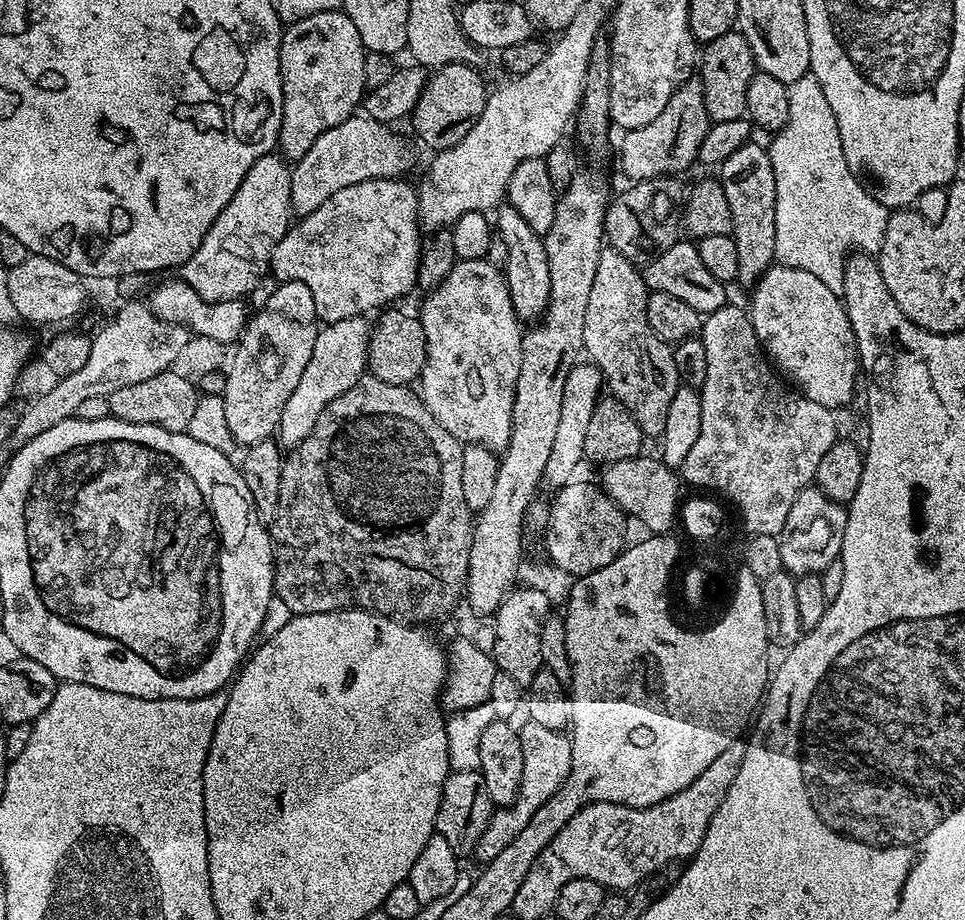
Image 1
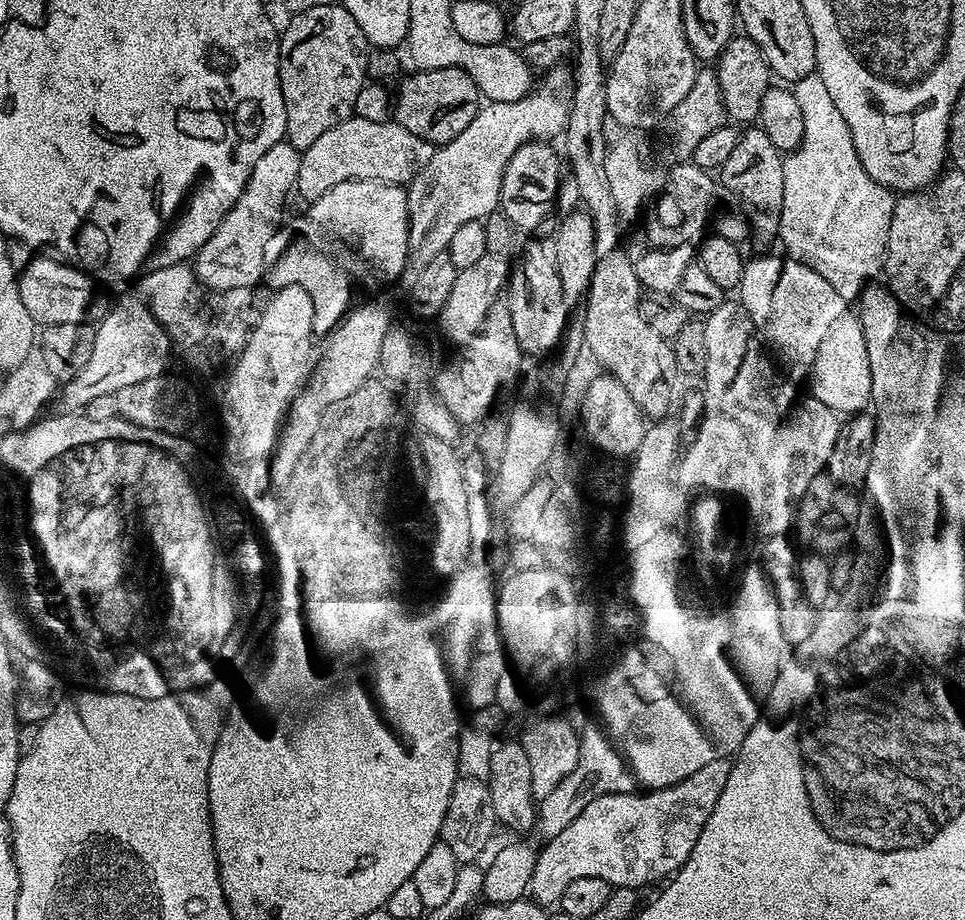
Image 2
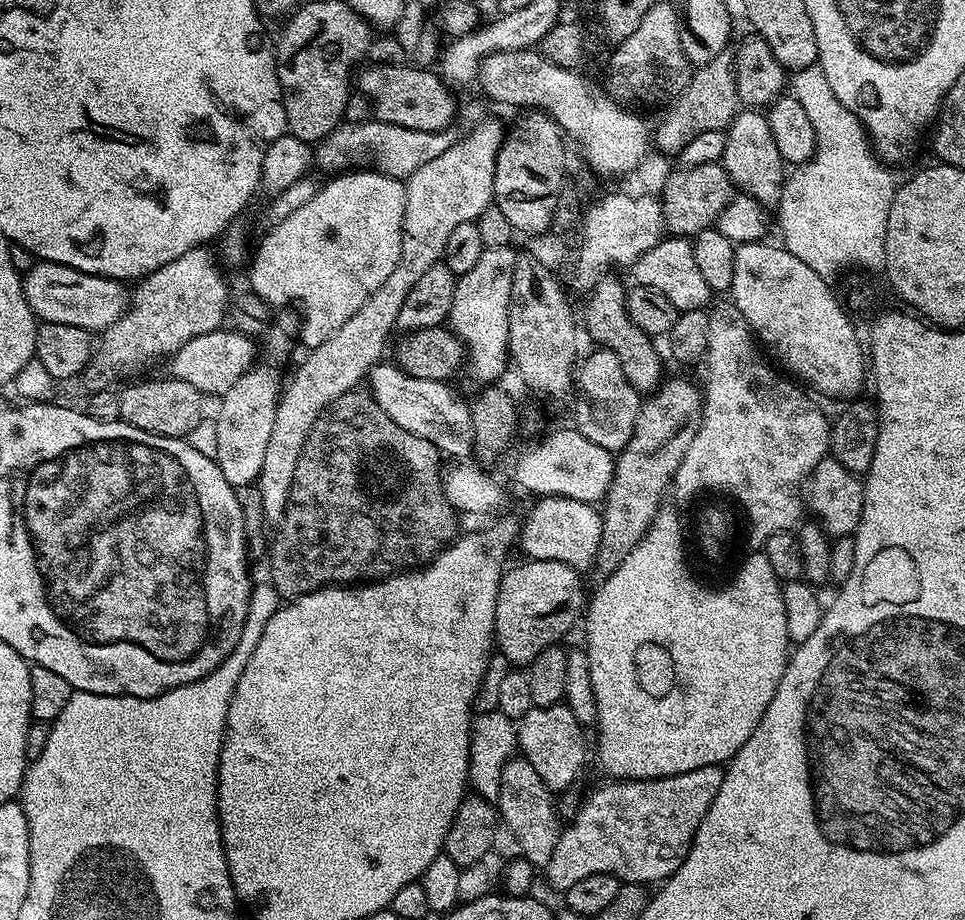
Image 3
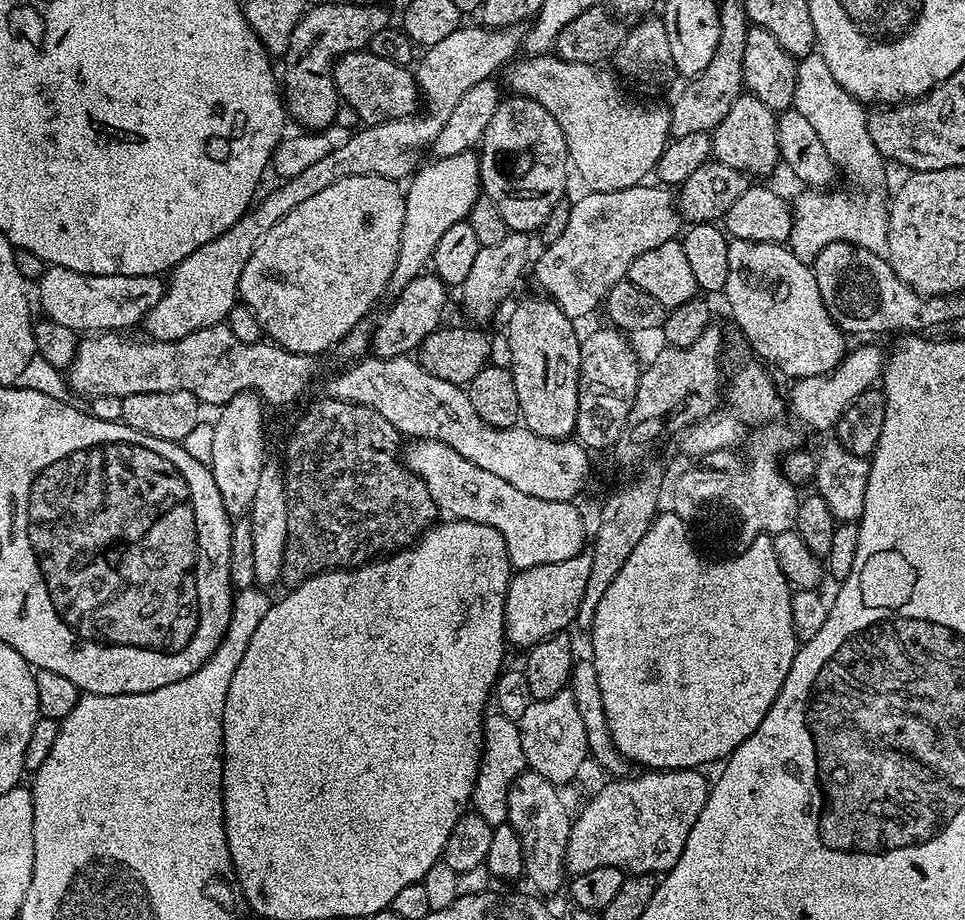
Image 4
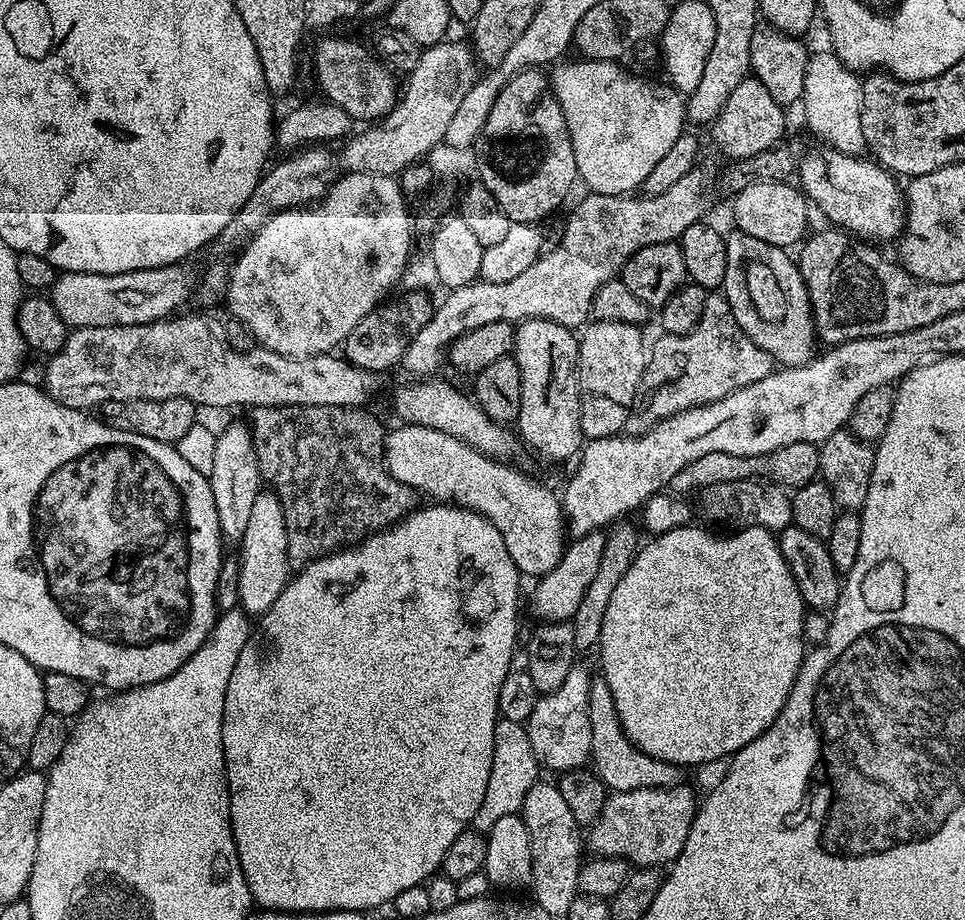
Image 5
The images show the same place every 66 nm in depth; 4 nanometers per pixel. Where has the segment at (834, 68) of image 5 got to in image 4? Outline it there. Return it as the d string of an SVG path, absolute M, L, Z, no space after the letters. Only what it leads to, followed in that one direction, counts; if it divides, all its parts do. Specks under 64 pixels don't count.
M812 51L809 56L799 57L796 66L796 82L794 84L794 106L798 110L798 114L803 114L807 120L810 121L810 126L814 126L818 138L822 138L822 146L826 146L826 154L830 154L830 158L835 162L837 169L854 184L850 192L832 192L836 190L804 190L797 200L792 204L792 233L789 234L786 241L787 247L790 248L798 259L805 262L815 261L816 255L820 253L822 248L830 246L834 242L842 242L843 240L848 244L857 244L859 248L865 248L871 252L878 252L881 254L888 251L888 210L886 207L886 196L884 200L884 167L886 161L884 156L878 150L878 146L874 146L874 142L870 138L870 130L868 129L868 112L865 105L861 104L859 100L855 100L853 96L846 90L842 90L842 86L838 86L838 82L834 80L834 74L830 74L830 66L826 66L826 62L820 57L819 51Z

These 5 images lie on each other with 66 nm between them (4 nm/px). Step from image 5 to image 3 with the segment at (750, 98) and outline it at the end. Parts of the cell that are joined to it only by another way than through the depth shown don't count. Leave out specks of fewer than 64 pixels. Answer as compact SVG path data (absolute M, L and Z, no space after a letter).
M737 111L726 129L726 146L719 163L743 195L765 206L779 205L786 183L786 165L782 154L778 154L778 146L774 146L774 134L770 134L770 122L763 111Z

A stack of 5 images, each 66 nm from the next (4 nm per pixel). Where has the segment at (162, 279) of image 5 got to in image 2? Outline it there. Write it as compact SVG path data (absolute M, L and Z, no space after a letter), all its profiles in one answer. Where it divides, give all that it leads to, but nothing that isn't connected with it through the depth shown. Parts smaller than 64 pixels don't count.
M40 254L32 259L26 266L26 270L18 273L20 285L18 294L22 298L22 306L26 306L26 311L30 318L36 320L37 325L47 326L49 324L79 324L83 325L84 320L92 316L92 303L96 300L96 288L93 277L86 272L79 272L77 268L72 268L68 264L63 264L48 254Z

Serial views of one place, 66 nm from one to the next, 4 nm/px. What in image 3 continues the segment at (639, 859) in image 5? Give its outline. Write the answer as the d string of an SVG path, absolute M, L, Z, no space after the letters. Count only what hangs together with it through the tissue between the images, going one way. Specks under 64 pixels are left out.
M711 764L710 766L702 766L698 770L690 770L686 774L667 776L666 778L658 778L657 780L622 780L619 782L608 782L605 788L598 789L597 792L581 806L580 813L572 820L572 825L570 825L569 828L567 825L567 827L561 831L558 842L554 846L554 854L550 858L546 869L549 882L560 891L560 894L564 894L567 893L570 886L574 886L574 882L582 882L582 878L590 878L590 874L610 874L623 883L642 884L645 886L652 886L655 880L657 880L657 882L667 880L669 876L673 876L673 874L676 873L678 866L682 866L682 862L687 858L694 834L698 830L702 818L706 818L706 810L710 810L710 806L722 786L723 777L724 768Z

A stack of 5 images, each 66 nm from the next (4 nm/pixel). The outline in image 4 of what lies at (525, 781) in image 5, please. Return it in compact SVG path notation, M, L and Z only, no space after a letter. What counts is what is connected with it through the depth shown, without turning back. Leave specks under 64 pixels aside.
M492 710L484 717L484 749L480 751L480 765L472 787L471 807L493 826L503 825L508 818L508 795L510 786L526 770L522 734L515 720L506 714Z

